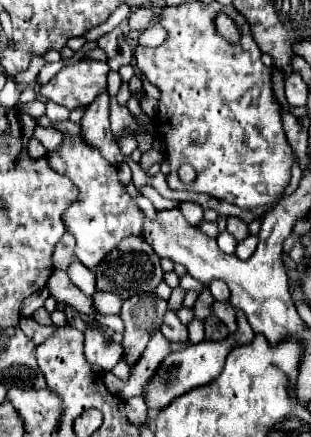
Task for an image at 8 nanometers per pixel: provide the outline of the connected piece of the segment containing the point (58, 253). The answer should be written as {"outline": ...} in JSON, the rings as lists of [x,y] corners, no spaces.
{"outline":[[[66,232],[58,246],[54,248],[52,262],[56,270],[66,270],[74,262],[74,236],[70,232]]]}

